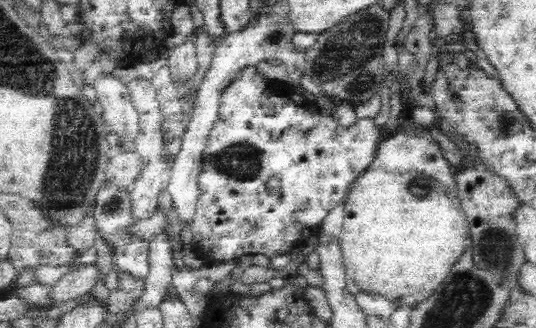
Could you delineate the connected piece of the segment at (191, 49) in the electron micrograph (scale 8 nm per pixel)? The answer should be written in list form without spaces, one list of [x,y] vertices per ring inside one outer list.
[[[194,28],[189,34],[185,35],[182,44],[176,46],[168,54],[167,66],[170,68],[171,79],[174,83],[178,82],[178,78],[192,76],[198,69],[196,40],[198,40],[200,33],[200,28]]]

